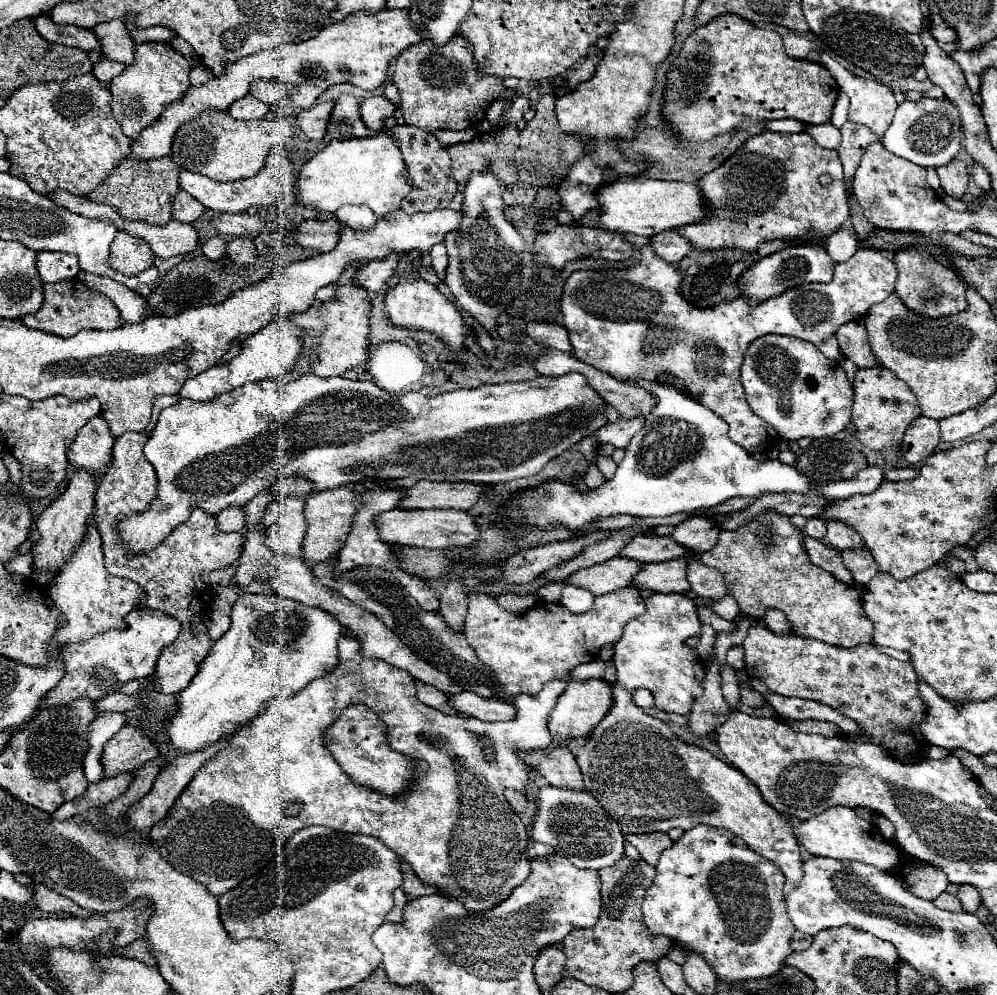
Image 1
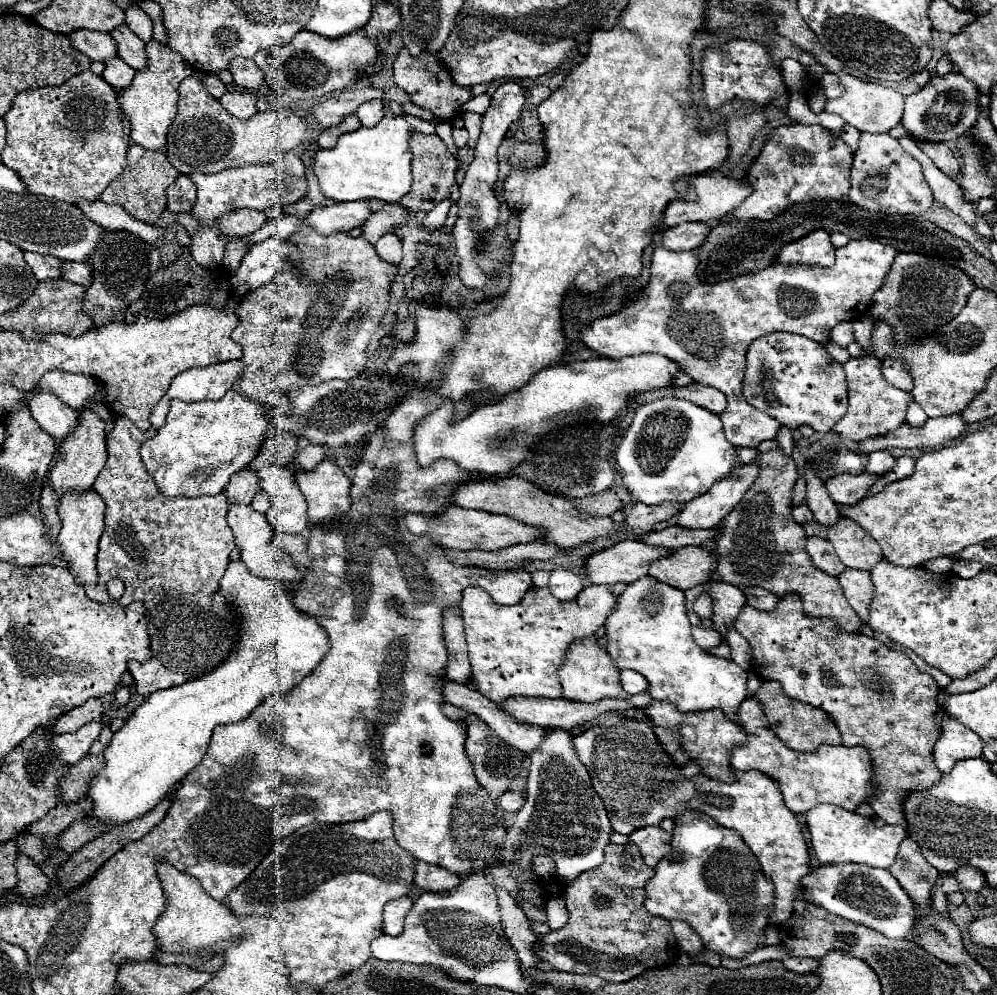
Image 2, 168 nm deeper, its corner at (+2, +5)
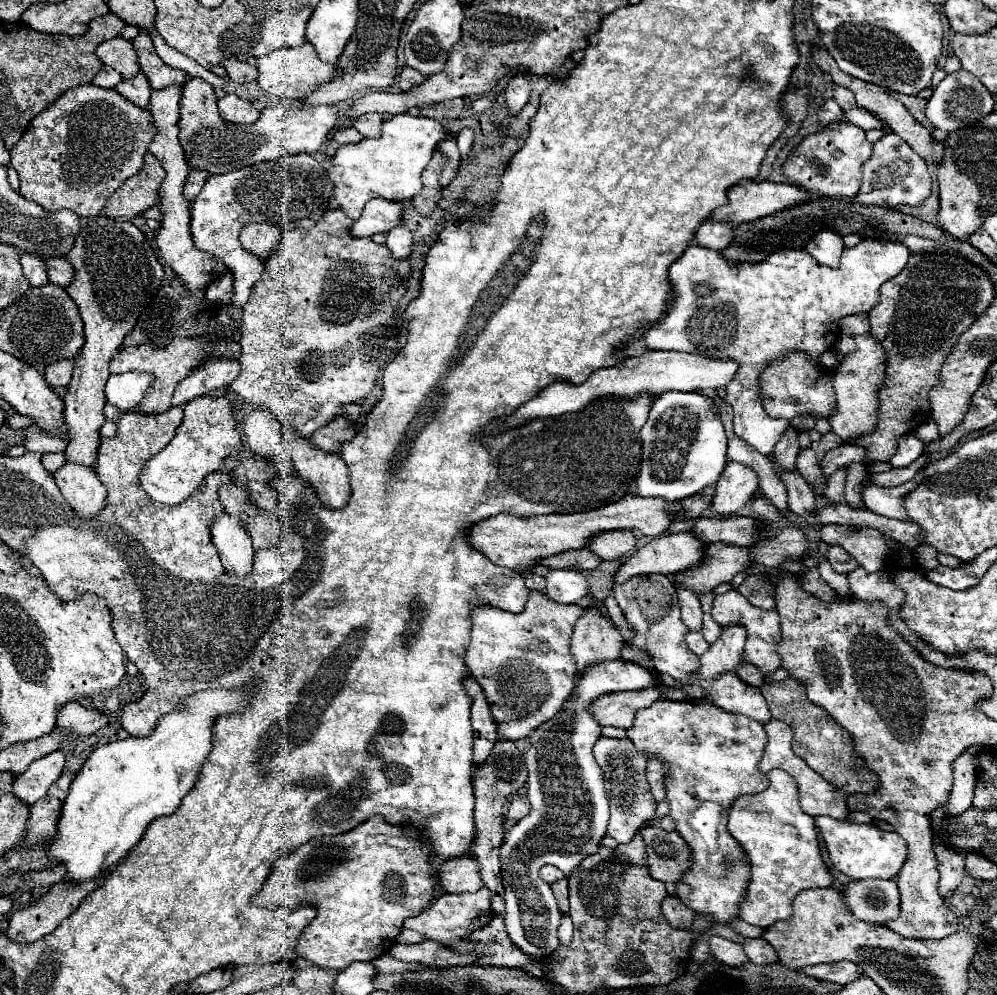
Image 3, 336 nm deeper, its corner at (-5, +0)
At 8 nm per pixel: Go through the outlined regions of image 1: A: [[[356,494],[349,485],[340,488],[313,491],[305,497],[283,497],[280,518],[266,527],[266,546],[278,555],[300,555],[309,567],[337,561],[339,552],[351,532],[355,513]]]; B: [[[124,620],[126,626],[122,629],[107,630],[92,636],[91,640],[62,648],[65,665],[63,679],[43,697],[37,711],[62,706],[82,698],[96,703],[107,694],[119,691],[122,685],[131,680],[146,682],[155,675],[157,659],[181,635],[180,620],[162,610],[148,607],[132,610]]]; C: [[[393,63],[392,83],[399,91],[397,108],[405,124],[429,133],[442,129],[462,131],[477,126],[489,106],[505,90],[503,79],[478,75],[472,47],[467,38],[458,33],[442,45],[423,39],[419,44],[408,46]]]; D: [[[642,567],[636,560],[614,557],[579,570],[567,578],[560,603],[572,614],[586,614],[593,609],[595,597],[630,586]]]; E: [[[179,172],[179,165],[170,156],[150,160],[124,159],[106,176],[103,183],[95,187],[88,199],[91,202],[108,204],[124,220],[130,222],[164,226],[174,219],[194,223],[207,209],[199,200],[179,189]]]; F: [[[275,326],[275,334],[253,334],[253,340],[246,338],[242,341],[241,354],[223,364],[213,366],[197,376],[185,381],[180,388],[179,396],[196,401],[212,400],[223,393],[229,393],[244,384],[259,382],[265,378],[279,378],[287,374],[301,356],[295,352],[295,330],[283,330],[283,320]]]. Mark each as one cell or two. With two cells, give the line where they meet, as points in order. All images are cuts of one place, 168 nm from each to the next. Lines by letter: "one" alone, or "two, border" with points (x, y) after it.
A: two, border (304, 499), (303, 514), (306, 528), (302, 539), (300, 555)
B: one
C: one
D: two, border (565, 584), (584, 587), (596, 596)
E: two, border (179, 189), (170, 198), (172, 218)
F: one

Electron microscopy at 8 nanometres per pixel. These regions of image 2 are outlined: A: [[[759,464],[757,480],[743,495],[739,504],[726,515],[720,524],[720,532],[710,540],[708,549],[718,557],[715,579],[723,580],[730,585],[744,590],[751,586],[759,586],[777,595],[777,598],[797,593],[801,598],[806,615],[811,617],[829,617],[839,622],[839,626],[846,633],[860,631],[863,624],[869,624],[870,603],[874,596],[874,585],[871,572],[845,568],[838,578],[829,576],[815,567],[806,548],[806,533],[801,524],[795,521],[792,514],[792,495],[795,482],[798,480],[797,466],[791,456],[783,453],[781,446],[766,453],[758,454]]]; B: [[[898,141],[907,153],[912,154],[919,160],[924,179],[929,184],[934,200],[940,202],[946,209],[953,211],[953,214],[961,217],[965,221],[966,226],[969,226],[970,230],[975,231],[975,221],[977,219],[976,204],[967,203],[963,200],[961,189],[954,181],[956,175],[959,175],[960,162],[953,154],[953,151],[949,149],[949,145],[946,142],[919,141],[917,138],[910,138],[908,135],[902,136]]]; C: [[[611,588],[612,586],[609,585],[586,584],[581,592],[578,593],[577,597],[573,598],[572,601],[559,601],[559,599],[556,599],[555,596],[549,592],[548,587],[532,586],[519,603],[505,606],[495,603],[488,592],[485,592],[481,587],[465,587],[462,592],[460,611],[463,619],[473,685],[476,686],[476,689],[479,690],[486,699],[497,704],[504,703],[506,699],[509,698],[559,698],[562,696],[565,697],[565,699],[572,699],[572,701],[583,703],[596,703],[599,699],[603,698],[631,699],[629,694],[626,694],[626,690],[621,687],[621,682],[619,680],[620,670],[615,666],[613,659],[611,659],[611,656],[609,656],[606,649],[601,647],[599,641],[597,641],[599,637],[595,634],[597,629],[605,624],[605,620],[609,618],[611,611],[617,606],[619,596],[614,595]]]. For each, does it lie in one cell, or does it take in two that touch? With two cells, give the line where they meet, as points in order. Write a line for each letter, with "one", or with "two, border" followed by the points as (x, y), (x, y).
A: two, border (838, 578), (837, 580), (846, 601), (863, 623)
B: two, border (912, 138), (930, 160), (953, 180)
C: two, border (594, 634), (576, 639), (566, 648), (563, 661), (557, 671), (562, 695)

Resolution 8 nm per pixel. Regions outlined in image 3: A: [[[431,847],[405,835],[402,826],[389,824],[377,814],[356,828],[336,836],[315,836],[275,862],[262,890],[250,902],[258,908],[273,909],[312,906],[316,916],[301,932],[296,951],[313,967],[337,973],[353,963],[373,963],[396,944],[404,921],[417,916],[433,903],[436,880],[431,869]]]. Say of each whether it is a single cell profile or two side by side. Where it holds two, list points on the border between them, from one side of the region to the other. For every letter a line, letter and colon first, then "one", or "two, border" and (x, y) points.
A: one

